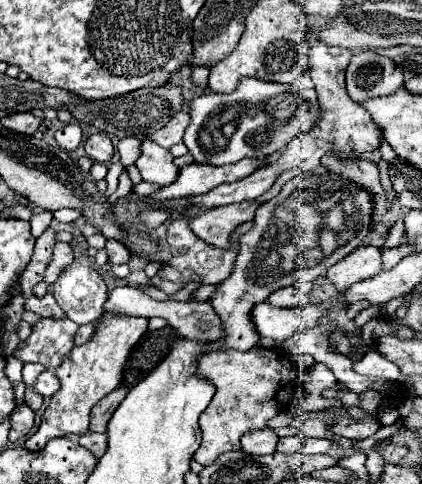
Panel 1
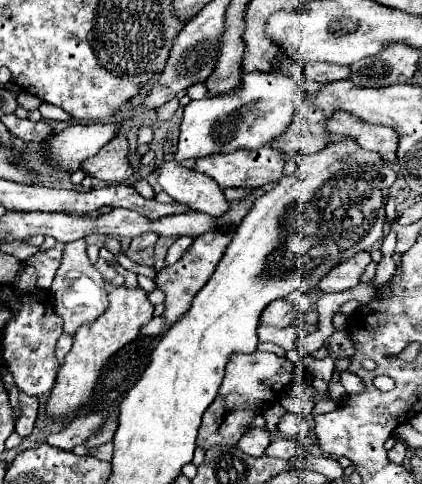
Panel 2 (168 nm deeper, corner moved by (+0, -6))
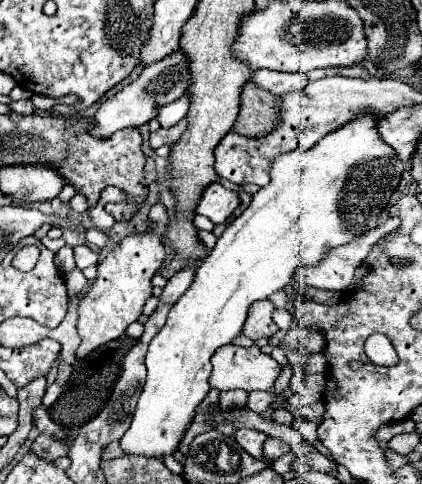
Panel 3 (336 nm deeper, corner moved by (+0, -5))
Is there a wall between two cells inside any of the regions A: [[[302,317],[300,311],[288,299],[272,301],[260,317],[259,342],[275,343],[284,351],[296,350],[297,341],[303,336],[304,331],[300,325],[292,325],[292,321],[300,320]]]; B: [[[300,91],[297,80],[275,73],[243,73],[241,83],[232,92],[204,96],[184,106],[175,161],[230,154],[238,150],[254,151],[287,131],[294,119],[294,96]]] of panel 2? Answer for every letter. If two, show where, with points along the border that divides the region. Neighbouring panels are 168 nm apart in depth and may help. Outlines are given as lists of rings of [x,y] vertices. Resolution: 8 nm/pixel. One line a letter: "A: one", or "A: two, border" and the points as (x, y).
A: two, border (260, 324), (281, 327), (291, 325)
B: one

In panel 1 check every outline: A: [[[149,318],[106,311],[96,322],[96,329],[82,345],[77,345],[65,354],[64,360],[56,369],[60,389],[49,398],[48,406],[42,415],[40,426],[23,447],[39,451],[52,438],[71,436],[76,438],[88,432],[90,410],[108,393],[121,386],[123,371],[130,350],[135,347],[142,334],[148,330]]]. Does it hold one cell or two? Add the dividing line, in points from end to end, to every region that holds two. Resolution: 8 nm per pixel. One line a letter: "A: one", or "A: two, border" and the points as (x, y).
A: one

